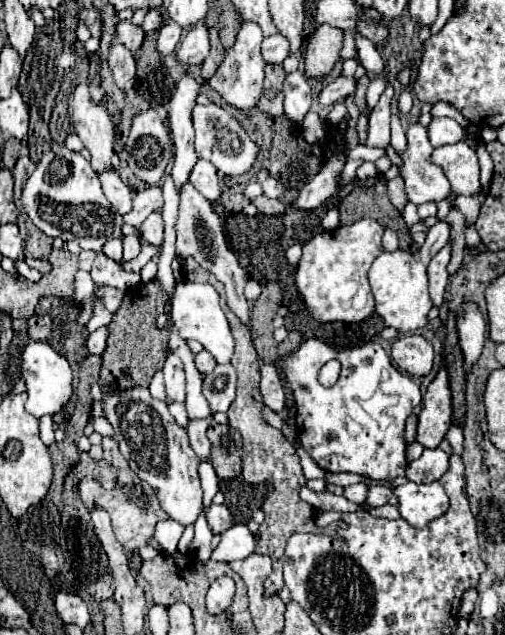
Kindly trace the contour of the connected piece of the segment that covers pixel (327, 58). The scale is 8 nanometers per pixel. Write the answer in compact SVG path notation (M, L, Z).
M320 25L316 29L304 55L304 75L308 79L322 81L334 71L336 63L340 61L342 35L344 33L340 29L334 29L330 25Z

